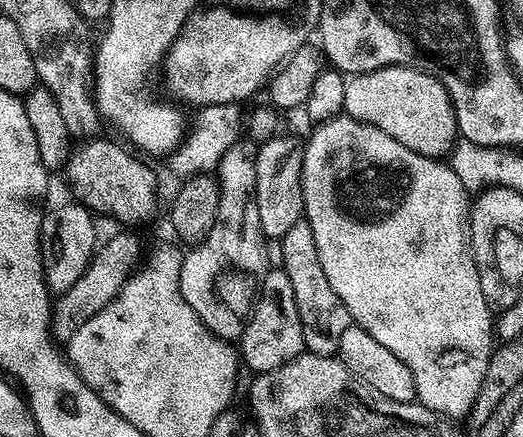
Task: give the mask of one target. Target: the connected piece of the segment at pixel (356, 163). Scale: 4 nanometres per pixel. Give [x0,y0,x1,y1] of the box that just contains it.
[302,115,494,419]

